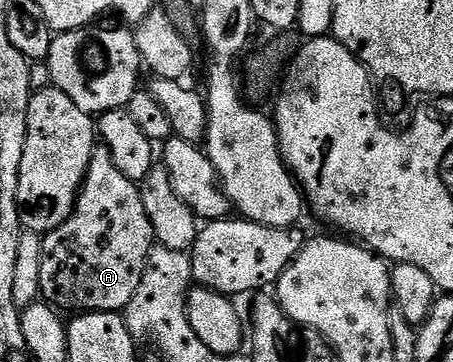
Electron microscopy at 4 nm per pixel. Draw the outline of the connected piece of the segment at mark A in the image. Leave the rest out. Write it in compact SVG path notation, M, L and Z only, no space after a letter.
M98 144L97 148L94 149L85 182L81 184L81 190L77 192L77 202L73 208L73 214L59 227L55 227L55 231L44 234L41 246L43 247L43 255L39 263L41 297L58 310L74 309L72 312L77 315L82 313L121 313L131 303L135 291L139 291L139 283L145 274L149 253L155 247L153 228L151 227L151 219L147 219L147 211L143 208L143 199L138 182L127 179L127 175L123 175L123 171L119 171L119 167L115 167L115 159L107 146Z

